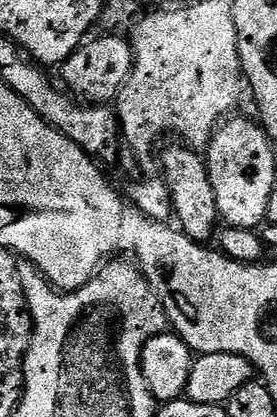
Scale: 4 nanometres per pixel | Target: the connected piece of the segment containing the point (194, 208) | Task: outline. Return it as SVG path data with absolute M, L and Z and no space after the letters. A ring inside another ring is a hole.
M187 144L179 145L166 147L160 158L161 164L164 165L162 180L168 185L172 214L177 218L175 221L179 229L183 230L186 236L190 236L190 240L208 244L211 243L211 238L213 241L217 237L218 227L221 225L218 200L214 200L212 173L208 170L205 155L199 149Z

